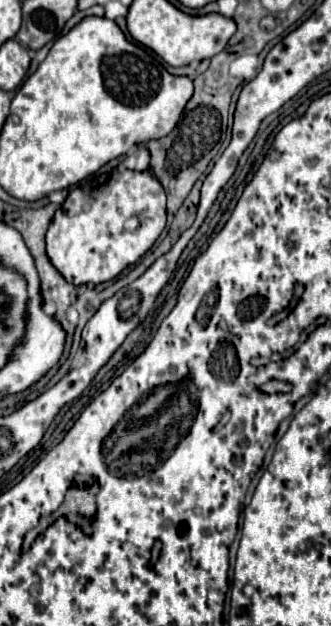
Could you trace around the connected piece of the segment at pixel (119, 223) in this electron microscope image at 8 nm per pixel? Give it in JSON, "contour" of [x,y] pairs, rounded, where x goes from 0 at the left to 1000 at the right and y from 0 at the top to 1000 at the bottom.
{"contour":[[[375,272],[356,281],[308,281],[272,291],[211,304],[139,374],[139,403],[157,422],[224,457],[350,444],[453,399],[502,361],[502,307],[453,281],[453,272]]]}

